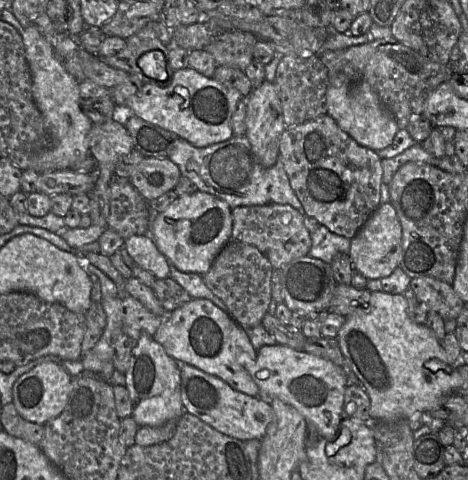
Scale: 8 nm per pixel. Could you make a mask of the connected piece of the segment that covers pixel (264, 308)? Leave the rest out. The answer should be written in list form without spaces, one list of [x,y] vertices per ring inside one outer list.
[[[231,239],[204,274],[206,286],[227,307],[228,314],[245,330],[261,325],[272,303],[272,274],[275,269],[265,255],[252,245]]]

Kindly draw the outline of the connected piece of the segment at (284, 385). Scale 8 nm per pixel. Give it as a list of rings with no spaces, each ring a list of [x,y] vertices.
[[[282,344],[263,346],[262,348],[259,349],[259,351],[257,351],[256,360],[252,360],[251,357],[248,357],[246,355],[240,355],[240,363],[243,366],[244,371],[248,372],[251,378],[253,379],[253,381],[257,384],[259,388],[259,396],[258,396],[259,398],[261,398],[263,401],[268,402],[269,404],[271,399],[277,398],[293,406],[308,422],[312,423],[315,426],[320,439],[331,441],[336,436],[340,428],[341,421],[343,420],[342,411],[344,405],[344,394],[349,384],[346,374],[343,372],[343,370],[340,367],[335,365],[333,362],[325,358],[322,358],[320,356],[308,353],[304,350],[296,350]]]

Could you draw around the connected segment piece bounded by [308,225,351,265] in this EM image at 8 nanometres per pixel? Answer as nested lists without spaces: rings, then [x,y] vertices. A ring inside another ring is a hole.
[[[322,225],[311,233],[311,241],[308,256],[320,259],[329,265],[337,254],[349,255],[350,252],[350,239],[336,235]]]

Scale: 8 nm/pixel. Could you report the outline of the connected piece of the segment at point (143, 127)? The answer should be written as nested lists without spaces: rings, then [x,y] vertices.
[[[134,114],[127,118],[124,126],[134,142],[134,149],[145,158],[168,158],[174,149],[175,140],[180,138]]]

